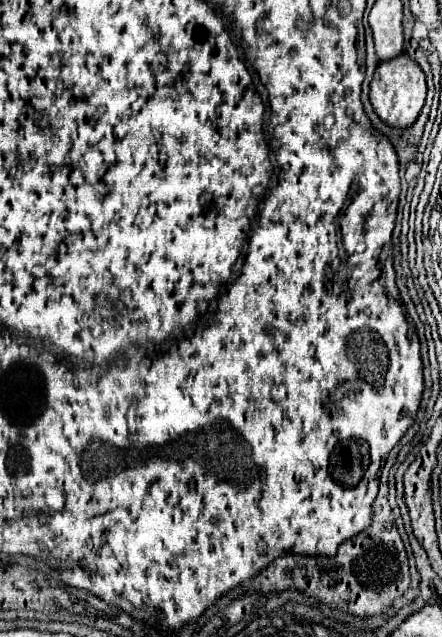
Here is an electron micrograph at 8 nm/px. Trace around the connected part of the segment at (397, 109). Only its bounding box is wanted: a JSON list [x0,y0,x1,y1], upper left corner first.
[370,53,426,127]

